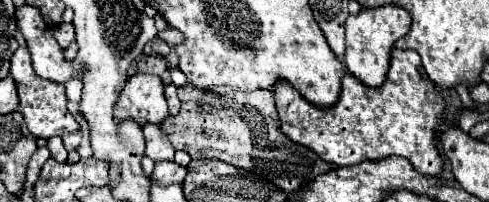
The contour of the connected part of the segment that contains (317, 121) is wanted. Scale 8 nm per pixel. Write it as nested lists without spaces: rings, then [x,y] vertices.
[[[393,49],[387,81],[379,89],[371,89],[361,81],[355,81],[353,75],[345,75],[341,97],[337,105],[329,109],[319,109],[307,103],[283,81],[273,87],[273,93],[283,133],[295,143],[309,147],[331,165],[345,167],[399,155],[407,157],[423,175],[437,177],[443,171],[435,133],[441,125],[447,103],[423,73],[421,57],[415,51]]]

